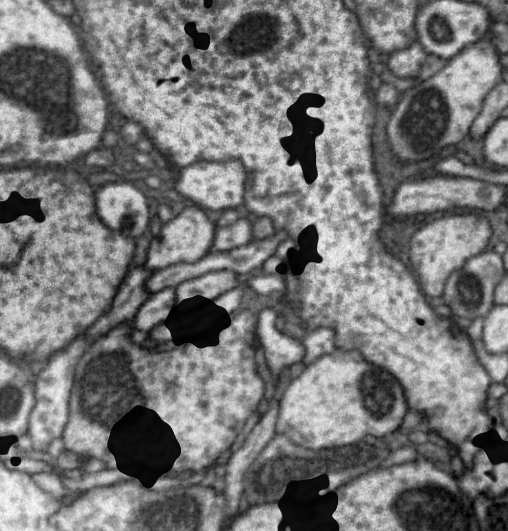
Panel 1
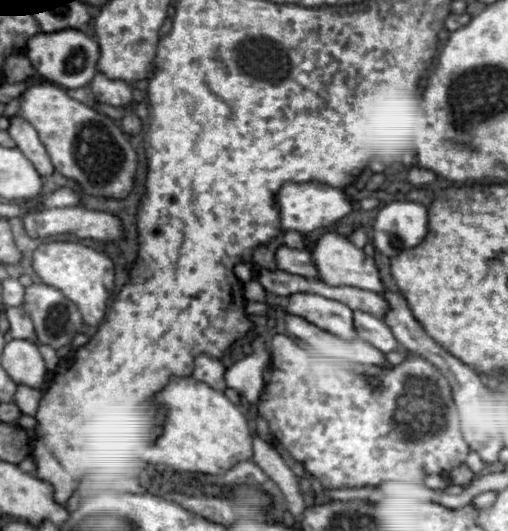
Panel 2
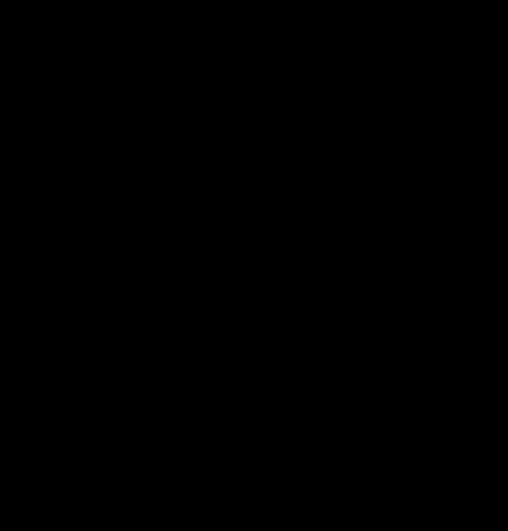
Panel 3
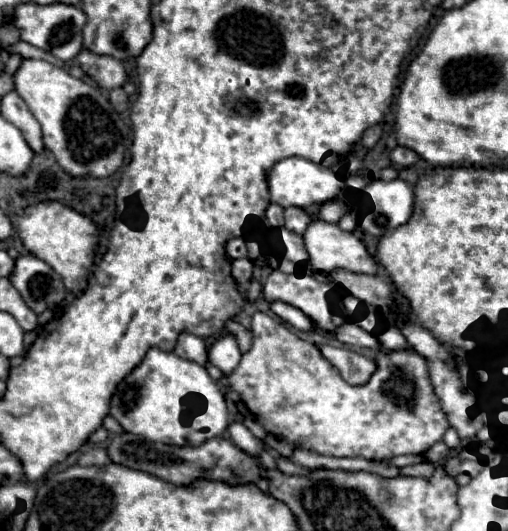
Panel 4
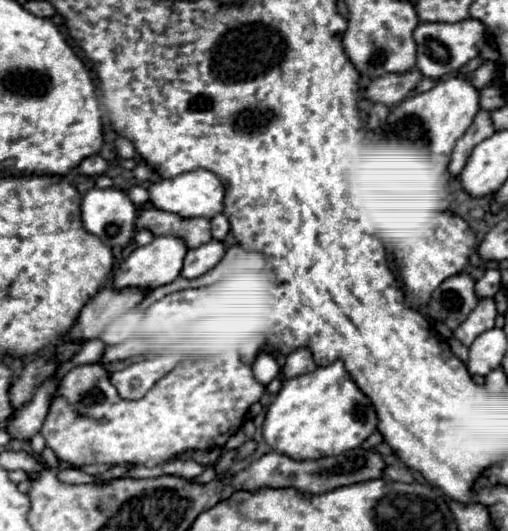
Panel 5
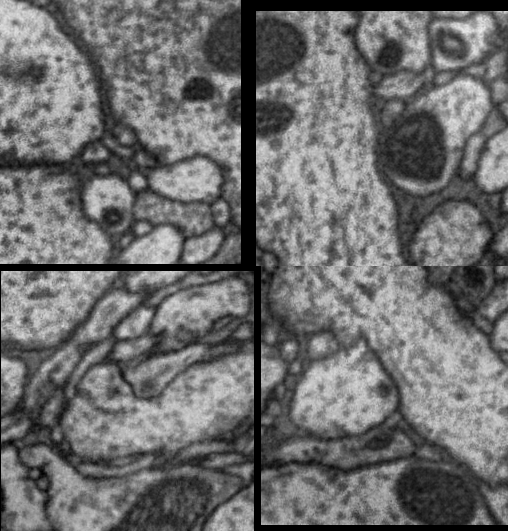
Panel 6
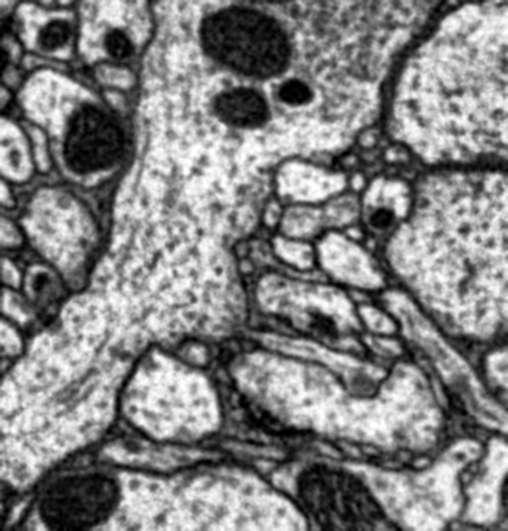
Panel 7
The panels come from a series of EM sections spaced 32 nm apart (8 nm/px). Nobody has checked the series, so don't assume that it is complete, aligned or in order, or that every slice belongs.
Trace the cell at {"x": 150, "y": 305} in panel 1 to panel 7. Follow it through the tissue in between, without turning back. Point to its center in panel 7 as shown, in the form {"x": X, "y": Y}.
{"x": 377, "y": 322}

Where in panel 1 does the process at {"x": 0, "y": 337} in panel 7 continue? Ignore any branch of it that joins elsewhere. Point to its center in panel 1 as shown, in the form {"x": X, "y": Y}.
{"x": 504, "y": 327}

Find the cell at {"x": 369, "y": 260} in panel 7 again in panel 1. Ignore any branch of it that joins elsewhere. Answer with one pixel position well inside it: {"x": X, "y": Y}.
{"x": 187, "y": 238}

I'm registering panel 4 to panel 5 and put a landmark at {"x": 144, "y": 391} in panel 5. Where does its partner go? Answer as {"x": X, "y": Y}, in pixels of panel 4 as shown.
{"x": 346, "y": 380}

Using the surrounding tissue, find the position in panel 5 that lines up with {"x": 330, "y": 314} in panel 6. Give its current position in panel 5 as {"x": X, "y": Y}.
{"x": 307, "y": 334}

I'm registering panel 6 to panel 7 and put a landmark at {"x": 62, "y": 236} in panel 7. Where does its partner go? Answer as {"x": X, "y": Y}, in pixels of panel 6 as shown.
{"x": 447, "y": 247}

